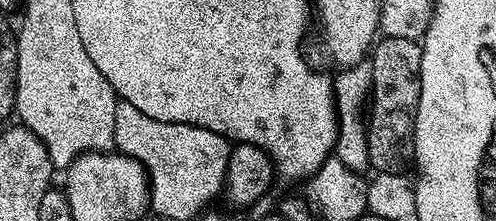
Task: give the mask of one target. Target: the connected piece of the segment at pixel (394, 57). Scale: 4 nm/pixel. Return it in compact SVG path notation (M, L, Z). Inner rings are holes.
M384 36L370 52L372 95L366 112L370 165L377 173L407 173L416 154L416 111L422 94L422 44Z

